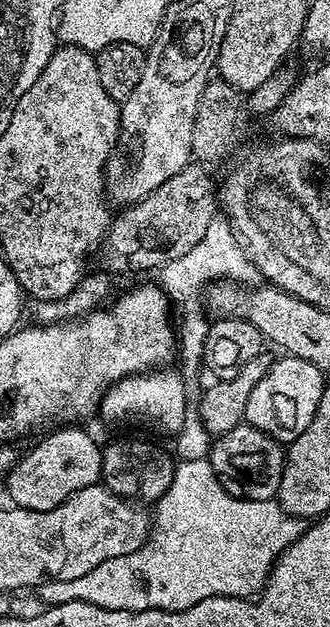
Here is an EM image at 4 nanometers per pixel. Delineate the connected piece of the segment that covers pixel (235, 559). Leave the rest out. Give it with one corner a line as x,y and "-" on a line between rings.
241,501
238,509
233,514
154,514
150,522
150,537
148,541
142,544
142,548
138,548
126,556
114,556
110,560
98,564
98,568
92,569
91,572
86,572
86,576
78,576
78,580
47,583
46,590
52,593
51,601
53,603
85,602
86,604
94,604
98,608
106,608
107,610
185,610
186,608
194,608
194,604
214,596
251,599
253,596
259,595
260,591
264,589
268,581
268,575
272,572
272,566
276,563
277,558
280,557
281,552
291,542
299,540
305,529
305,523
301,519
287,514
275,501

